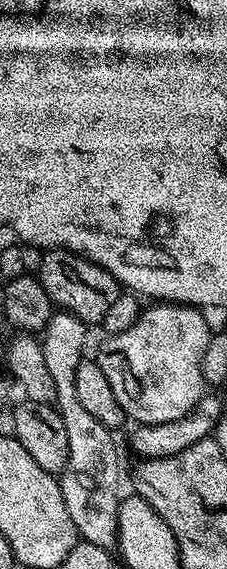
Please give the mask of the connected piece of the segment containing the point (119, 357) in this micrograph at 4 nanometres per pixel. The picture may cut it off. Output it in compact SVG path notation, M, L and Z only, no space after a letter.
M156 302L151 306L145 307L140 313L140 317L131 324L126 330L122 330L122 334L114 334L105 339L105 344L100 348L100 356L98 355L98 363L102 366L102 374L106 374L106 382L110 382L110 390L114 390L114 398L118 398L118 402L122 406L125 417L131 418L136 424L157 424L158 422L174 422L178 418L187 416L189 412L195 409L197 402L200 401L202 393L205 391L206 385L202 378L202 354L206 354L206 346L208 345L208 337L210 329L208 329L208 320L203 311L198 308L191 307L186 304L173 304L171 302Z

